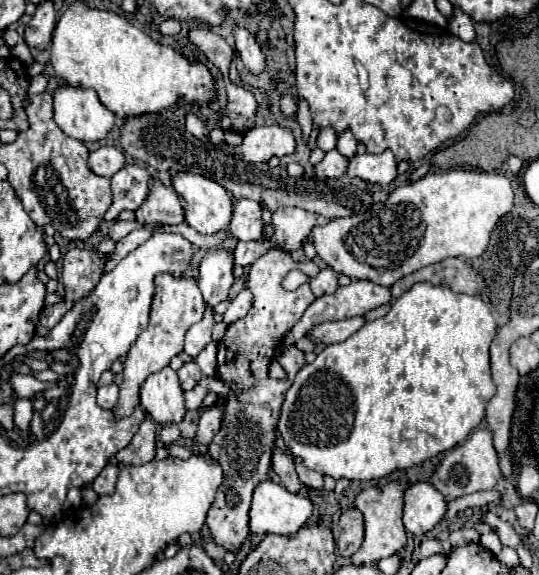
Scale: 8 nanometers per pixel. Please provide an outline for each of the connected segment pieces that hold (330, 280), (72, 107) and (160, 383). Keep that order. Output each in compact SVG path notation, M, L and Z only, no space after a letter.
M326 267L318 273L318 277L314 277L310 281L310 287L312 287L312 293L314 297L322 297L322 295L328 295L328 293L334 293L338 289L338 275Z
M64 83L54 89L54 121L70 137L98 141L112 129L116 117L98 101L92 89Z
M170 367L150 375L140 389L140 405L162 427L180 423L184 419L184 391L180 389L178 375Z

